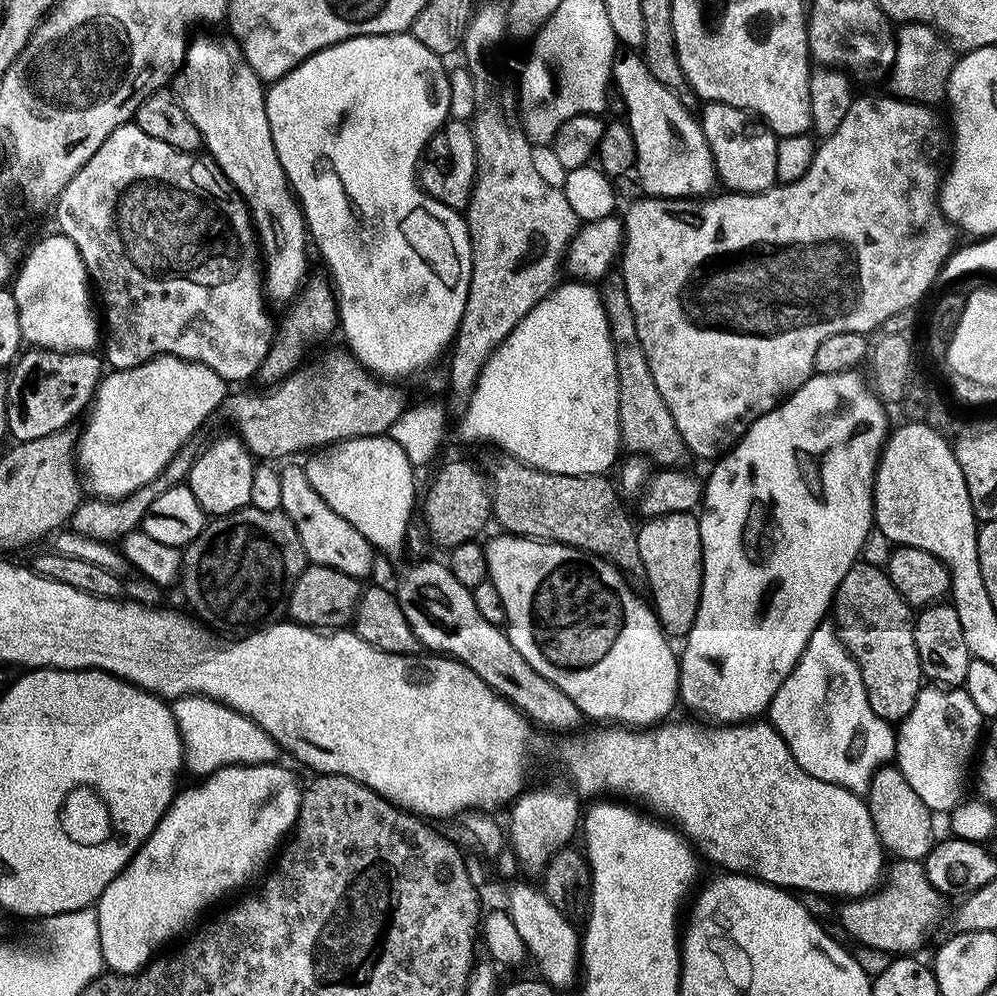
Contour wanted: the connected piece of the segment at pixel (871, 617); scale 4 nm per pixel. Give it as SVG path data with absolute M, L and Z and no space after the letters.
M857 562L842 578L832 597L830 612L833 617L836 615L837 636L860 668L870 710L889 722L906 719L926 680L918 658L913 605L907 604L902 594L894 590L881 565L879 568L876 564Z

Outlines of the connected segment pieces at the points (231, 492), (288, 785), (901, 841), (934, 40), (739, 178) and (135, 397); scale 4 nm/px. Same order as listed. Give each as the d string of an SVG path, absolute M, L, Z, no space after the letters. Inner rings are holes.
M239 435L220 436L197 455L194 466L188 471L186 485L193 492L198 505L209 517L225 516L249 507L257 461Z
M279 763L271 764L228 764L217 769L207 778L201 779L201 784L197 788L188 788L179 793L173 799L172 805L164 813L164 817L158 821L156 828L148 836L148 839L141 844L135 852L135 856L128 861L127 866L120 875L111 880L104 892L100 896L98 903L95 905L96 924L100 927L98 941L100 944L103 963L116 974L135 974L149 963L148 955L152 952L155 944L160 944L163 940L168 940L171 936L176 936L192 919L195 918L196 912L200 912L215 896L220 896L223 892L228 892L231 888L240 888L264 863L268 860L268 855L272 851L275 853L281 847L282 841L295 829L296 819L300 817L300 797L302 795L301 785L296 785L296 780L284 768L279 768Z
M881 765L873 772L871 786L866 793L866 803L880 842L891 855L894 853L897 859L917 862L929 855L934 843L933 813L910 786L897 765Z
M905 23L901 28L904 29L901 32L899 29L894 36L896 53L890 67L891 91L905 100L915 100L929 106L939 105L939 100L945 99L948 90L948 75L952 73L954 63L953 49L936 29L927 28L925 24Z
M715 102L705 103L703 107L699 109L698 119L716 163L719 183L725 184L725 189L745 194L764 192L773 187L777 183L776 133L763 120L745 109Z
M156 356L133 368L109 371L96 388L87 413L88 425L78 436L78 464L87 491L89 488L89 493L101 500L121 500L161 476L180 445L191 441L204 419L223 402L224 388L226 382L214 370L177 356Z

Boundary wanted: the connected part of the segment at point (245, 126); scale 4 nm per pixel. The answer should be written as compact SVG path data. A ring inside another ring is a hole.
M204 40L196 56L185 55L180 71L174 77L174 91L190 122L198 126L206 152L208 148L207 155L236 187L236 192L248 206L262 253L262 287L267 299L291 301L310 272L310 237L300 201L288 185L282 162L278 162L278 154L274 150L264 101L265 85L256 77L254 70L250 70L235 43Z

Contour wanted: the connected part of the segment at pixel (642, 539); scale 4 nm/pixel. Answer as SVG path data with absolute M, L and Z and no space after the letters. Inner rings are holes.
M683 512L682 514L666 514L665 516L654 516L643 521L639 525L636 537L638 538L638 554L642 558L642 566L644 567L643 579L648 580L648 588L652 591L650 595L651 603L654 605L654 611L661 621L669 622L668 620L684 620L691 622L696 617L696 611L700 605L700 591L702 590L702 578L704 577L704 555L702 554L702 534L700 533L699 519L692 512Z

